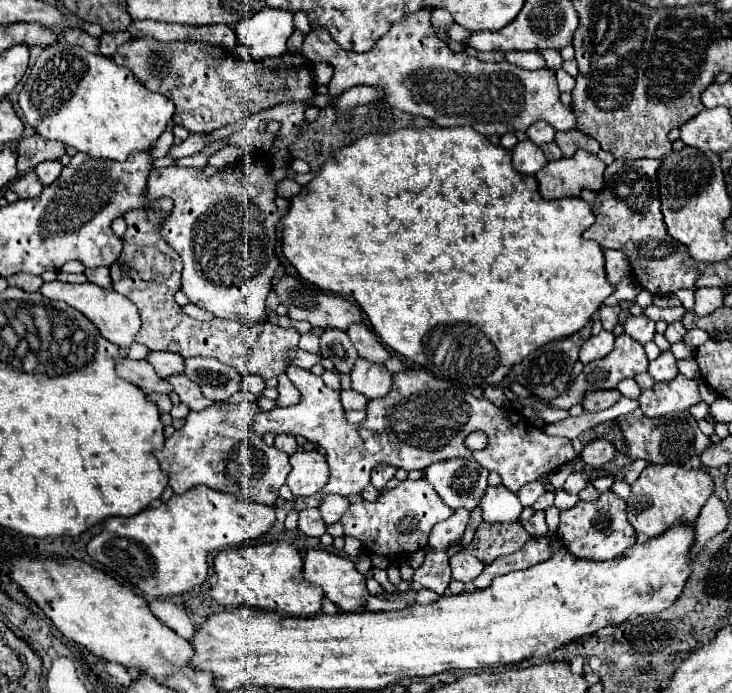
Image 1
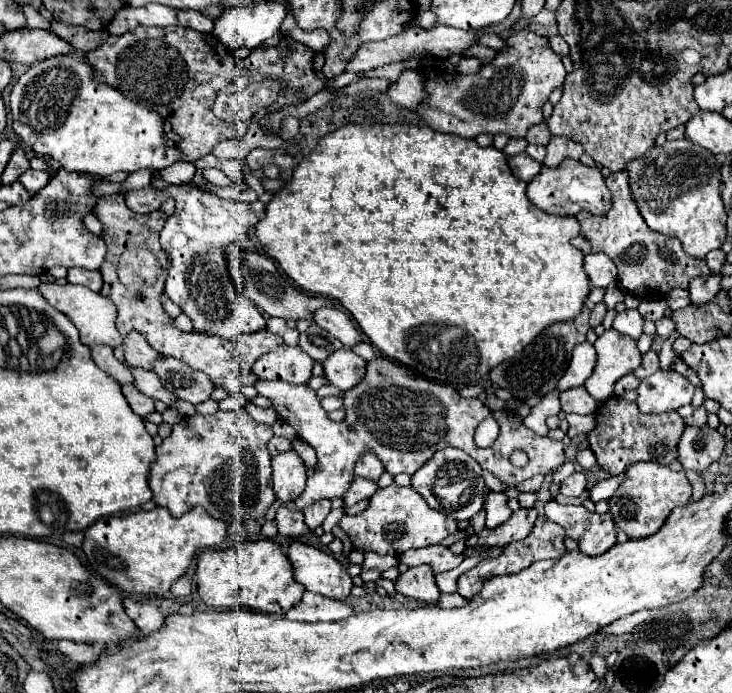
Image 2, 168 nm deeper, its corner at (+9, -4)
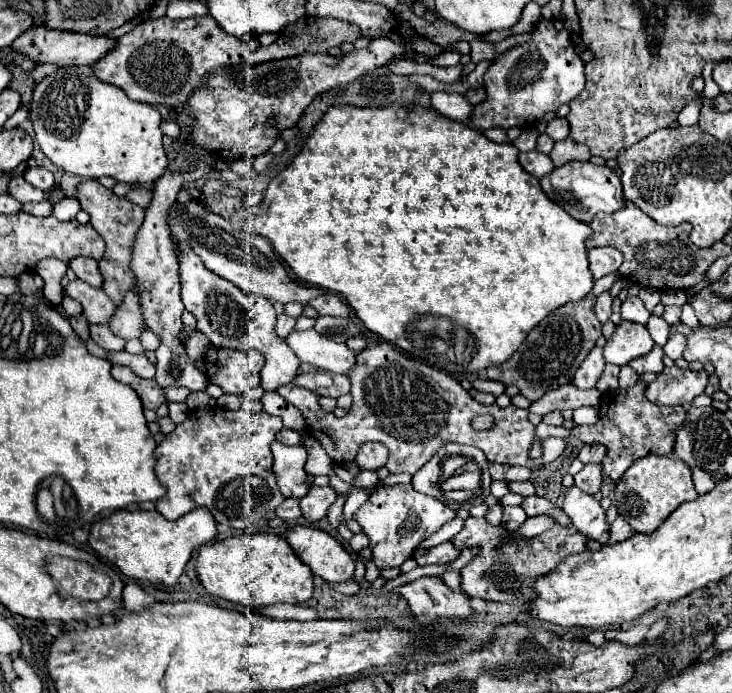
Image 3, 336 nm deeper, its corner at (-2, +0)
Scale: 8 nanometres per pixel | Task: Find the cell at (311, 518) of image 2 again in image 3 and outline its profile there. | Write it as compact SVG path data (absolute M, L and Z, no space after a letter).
M312 486L310 492L300 500L302 514L308 522L318 522L326 518L328 508L336 502L338 494L332 486Z

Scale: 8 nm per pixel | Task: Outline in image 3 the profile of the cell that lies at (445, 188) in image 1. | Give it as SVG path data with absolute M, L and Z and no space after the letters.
M334 106L318 122L316 130L308 138L302 152L294 158L294 162L268 184L262 202L262 214L254 218L254 230L272 242L274 250L288 262L288 266L300 280L342 294L370 332L382 336L410 356L446 374L478 374L492 364L508 360L526 340L532 326L536 326L552 310L568 302L584 300L594 286L588 248L584 244L592 234L592 228L556 206L540 190L538 180L532 174L524 172L518 162L518 154L520 150L514 144L496 144L482 132L472 130L468 124L450 120L432 108Z

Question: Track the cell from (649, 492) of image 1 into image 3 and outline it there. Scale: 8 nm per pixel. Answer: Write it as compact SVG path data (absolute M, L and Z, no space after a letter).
M648 456L636 460L626 472L624 478L616 484L616 498L614 504L618 506L620 516L642 534L652 534L682 502L690 502L698 498L694 490L692 472L688 464L680 462L678 458L668 456Z

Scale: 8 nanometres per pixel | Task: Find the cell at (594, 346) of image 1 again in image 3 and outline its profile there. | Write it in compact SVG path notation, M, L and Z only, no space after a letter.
M594 346L588 352L586 360L576 370L572 384L578 386L578 388L594 388L596 382L598 382L598 378L600 378L600 374L602 374L602 370L604 370L604 366L606 364L604 364L604 356L602 356L602 348Z

